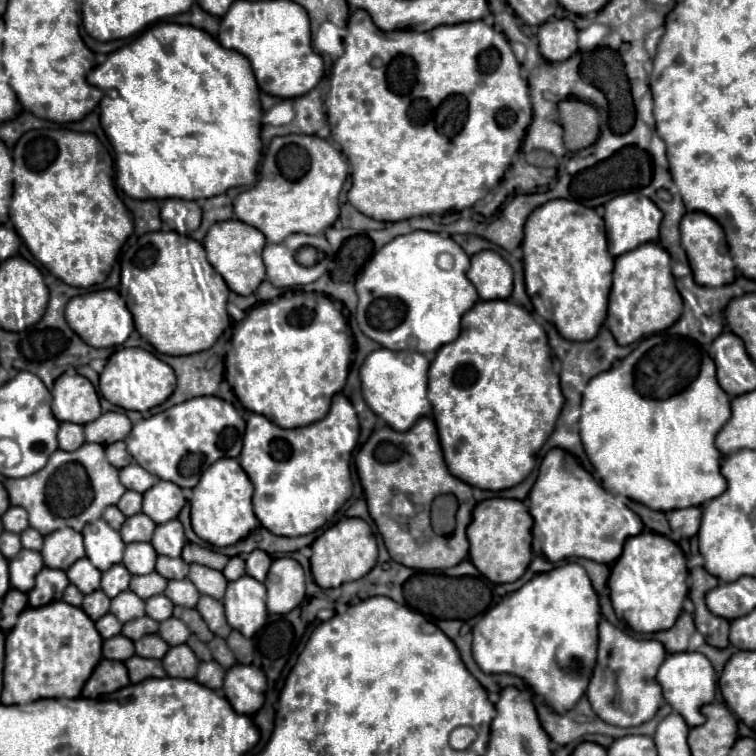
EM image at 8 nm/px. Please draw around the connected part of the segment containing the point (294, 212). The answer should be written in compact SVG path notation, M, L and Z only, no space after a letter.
M316 135L274 137L262 159L260 181L234 199L234 215L258 227L268 243L282 243L292 233L318 235L338 219L338 195L348 177L344 155Z

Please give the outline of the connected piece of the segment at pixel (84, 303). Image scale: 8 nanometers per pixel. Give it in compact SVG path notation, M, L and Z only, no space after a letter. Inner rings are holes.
M102 289L102 291L90 291L84 295L76 295L70 299L65 307L65 319L70 327L92 347L116 347L122 345L130 333L134 331L132 315L124 303L124 299L114 289Z

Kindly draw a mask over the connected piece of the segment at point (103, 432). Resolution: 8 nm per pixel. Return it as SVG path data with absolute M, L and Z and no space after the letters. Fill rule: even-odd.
M102 413L98 419L94 419L94 423L84 425L84 435L90 443L110 445L122 441L130 429L132 423L124 413Z

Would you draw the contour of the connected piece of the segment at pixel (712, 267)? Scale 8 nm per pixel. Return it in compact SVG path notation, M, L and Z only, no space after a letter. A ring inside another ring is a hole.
M700 211L686 213L682 217L682 223L680 223L680 233L682 233L682 247L688 255L688 263L692 267L694 281L698 285L720 287L720 285L728 285L736 279L734 263L732 263L732 257L730 257L728 249L720 249L724 245L724 231L714 217L706 215L706 213L700 213Z

